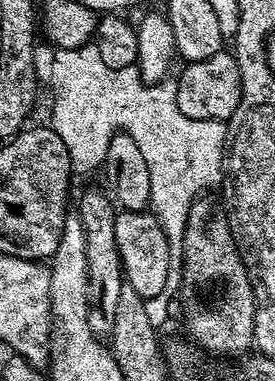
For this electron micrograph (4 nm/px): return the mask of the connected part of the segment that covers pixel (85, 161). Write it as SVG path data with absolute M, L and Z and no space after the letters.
M87 43L82 48L77 49L58 49L54 53L56 56L51 60L51 80L55 83L55 101L51 104L51 127L57 134L57 138L61 138L61 142L65 142L65 150L69 150L69 162L71 163L71 171L76 177L87 176L94 168L102 169L104 167L107 151L109 150L109 142L115 137L116 132L127 132L129 138L133 138L133 142L137 142L141 154L145 157L145 166L149 166L149 186L151 187L150 207L153 209L154 215L158 216L159 224L165 230L165 238L169 242L169 254L172 261L179 262L183 258L183 235L185 234L185 226L189 218L189 210L191 203L196 198L204 195L208 190L220 183L223 179L223 158L227 147L227 125L222 120L194 120L185 114L181 114L181 110L177 106L177 94L175 93L175 84L169 82L160 83L144 83L140 79L140 75L135 68L126 68L125 70L113 70L109 66L105 66L105 62L101 62L101 54L97 54L94 43Z

